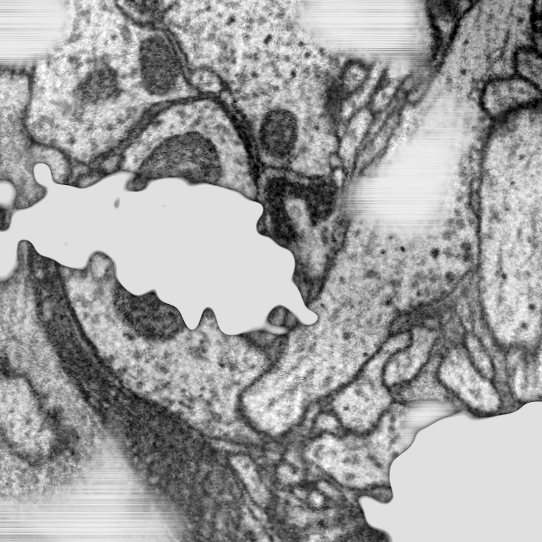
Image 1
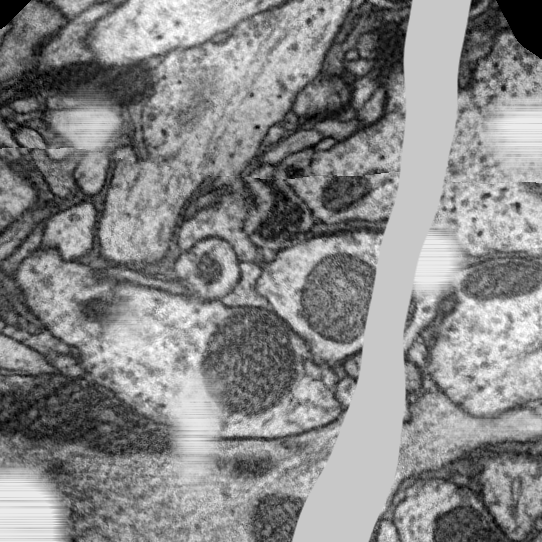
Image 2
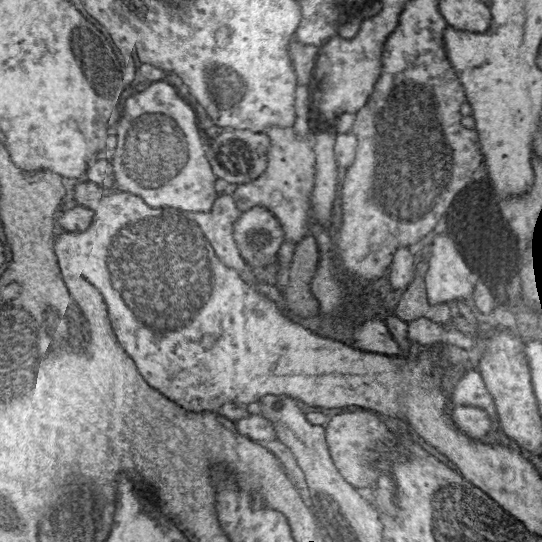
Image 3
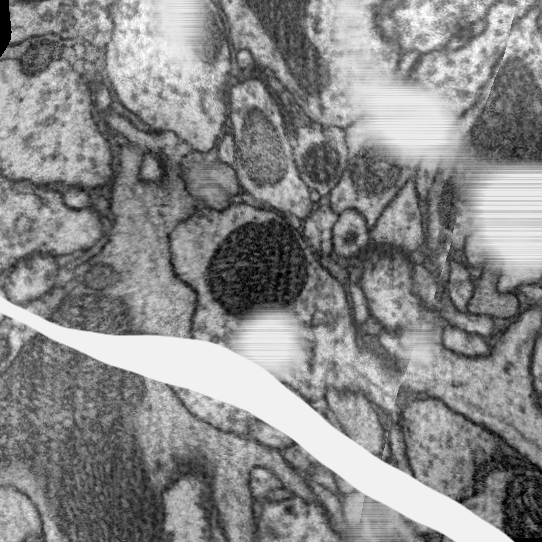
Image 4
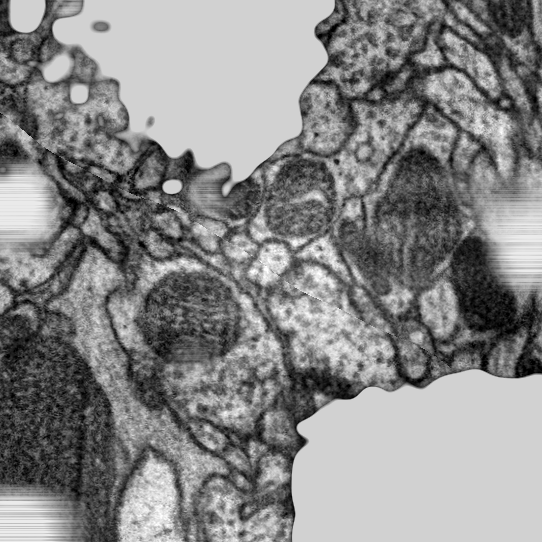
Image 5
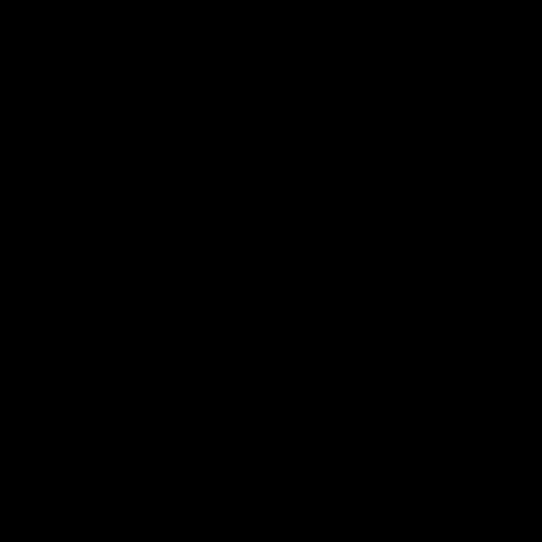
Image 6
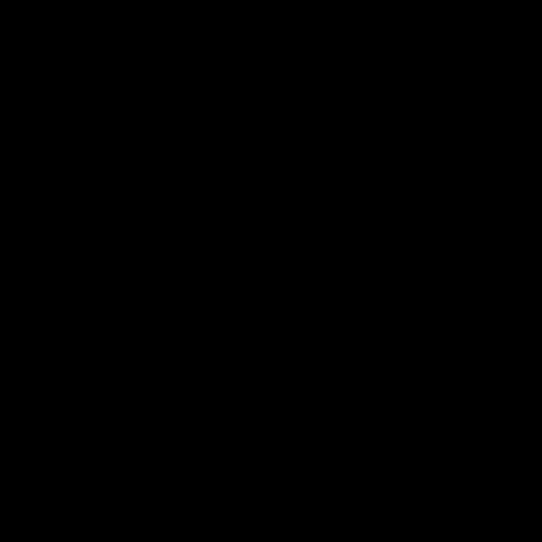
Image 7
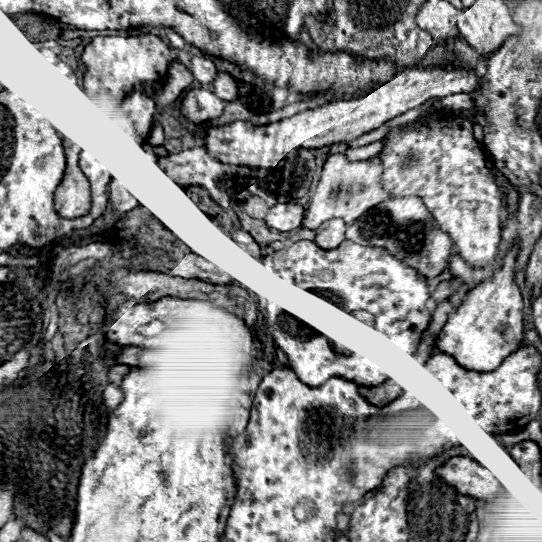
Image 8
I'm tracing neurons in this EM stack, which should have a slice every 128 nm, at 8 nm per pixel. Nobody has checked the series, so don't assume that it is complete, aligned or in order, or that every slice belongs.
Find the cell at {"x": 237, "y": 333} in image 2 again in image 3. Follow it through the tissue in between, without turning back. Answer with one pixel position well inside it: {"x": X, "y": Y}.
{"x": 194, "y": 337}

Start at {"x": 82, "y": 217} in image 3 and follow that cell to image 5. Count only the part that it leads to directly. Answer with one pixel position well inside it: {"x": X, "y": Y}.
{"x": 158, "y": 247}

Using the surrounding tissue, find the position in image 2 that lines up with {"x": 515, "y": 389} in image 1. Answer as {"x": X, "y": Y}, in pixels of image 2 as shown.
{"x": 36, "y": 84}

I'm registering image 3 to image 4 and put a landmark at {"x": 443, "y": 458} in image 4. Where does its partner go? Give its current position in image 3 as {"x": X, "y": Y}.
{"x": 367, "y": 458}

